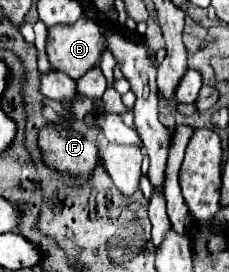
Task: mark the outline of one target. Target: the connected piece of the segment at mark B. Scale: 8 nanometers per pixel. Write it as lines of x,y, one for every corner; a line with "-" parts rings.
81,18
69,26
51,26
49,28
49,38
47,38
49,62
55,70
69,74
73,80
79,80
85,72
89,72
93,66
97,66
101,62
103,50
107,50
105,28
91,18

